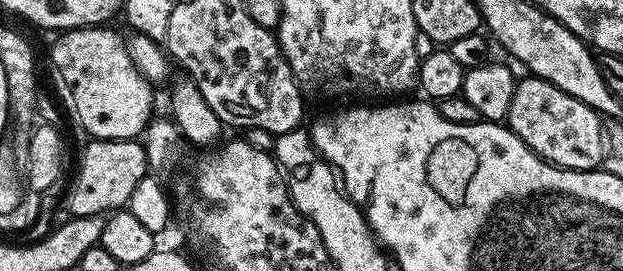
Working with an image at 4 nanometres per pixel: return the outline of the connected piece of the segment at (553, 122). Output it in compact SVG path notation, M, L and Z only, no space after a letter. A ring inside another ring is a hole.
M523 76L516 81L505 122L544 162L561 166L564 170L593 170L602 167L605 126L601 115L589 108L589 104L569 96L544 78Z

